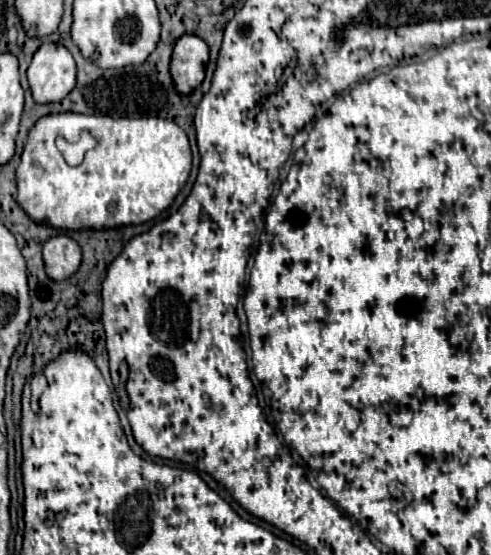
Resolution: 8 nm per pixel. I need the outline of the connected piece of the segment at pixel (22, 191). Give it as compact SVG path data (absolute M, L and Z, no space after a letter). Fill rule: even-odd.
M57 113L57 115L49 115L49 117L41 117L33 129L29 131L29 139L25 143L25 149L23 149L23 155L21 155L21 163L17 167L17 201L19 205L23 207L23 211L39 225L47 225L53 227L53 229L65 229L65 231L83 231L83 229L115 229L115 227L125 227L125 225L139 225L139 223L145 223L153 217L157 217L161 211L165 211L173 199L179 195L179 191L183 189L183 185L187 183L189 179L189 173L191 173L191 147L189 147L189 139L185 135L185 131L173 123L171 119L159 119L159 117L137 117L137 119L129 119L129 117L121 117L117 119L111 119L107 115L81 115L81 113ZM81 131L89 131L97 145L99 145L99 153L97 151L89 151L87 157L85 157L85 165L77 165L77 167L71 167L65 163L63 155L57 151L55 147L55 139L61 135L65 137L67 141L77 141L79 139L79 133Z

